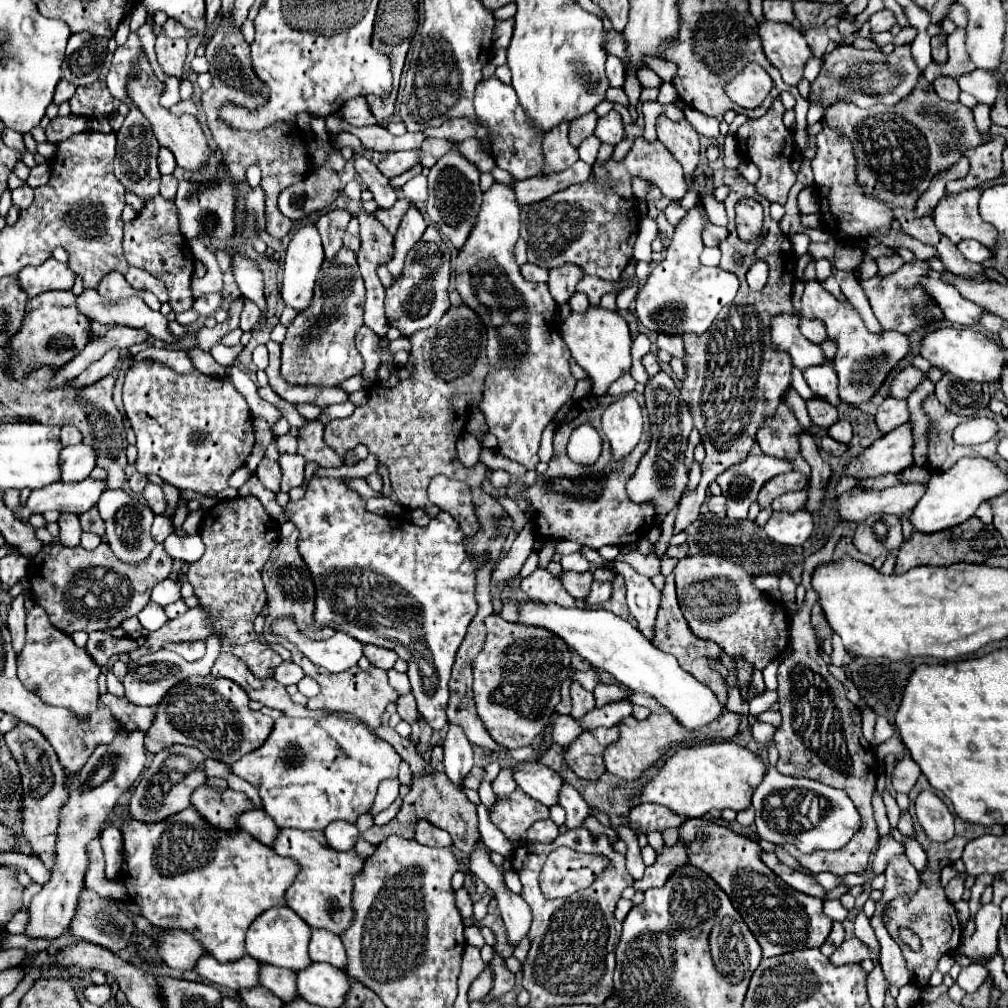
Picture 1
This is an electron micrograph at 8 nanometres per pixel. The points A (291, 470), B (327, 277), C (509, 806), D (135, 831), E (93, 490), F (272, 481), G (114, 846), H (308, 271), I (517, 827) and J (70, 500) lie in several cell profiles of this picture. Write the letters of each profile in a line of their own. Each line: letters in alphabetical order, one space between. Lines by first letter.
A
B
C I
D
E J
F
G
H

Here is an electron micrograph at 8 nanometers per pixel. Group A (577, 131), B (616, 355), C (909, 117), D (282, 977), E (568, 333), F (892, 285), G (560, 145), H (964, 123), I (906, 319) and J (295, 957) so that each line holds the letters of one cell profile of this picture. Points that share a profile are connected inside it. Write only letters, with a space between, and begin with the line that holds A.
A
B E
C H
D
F I
G
J

